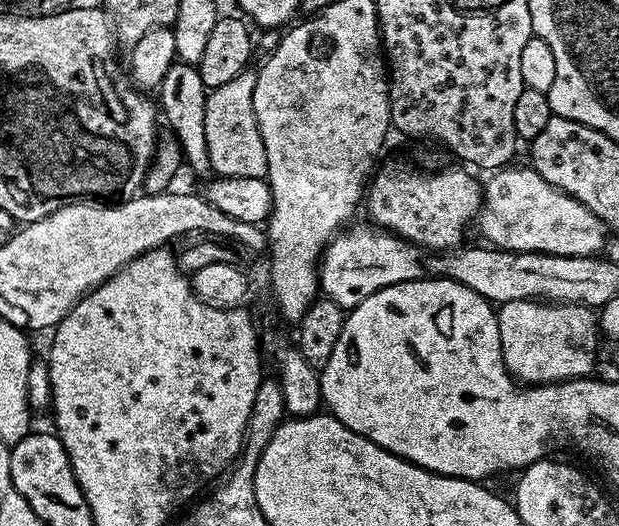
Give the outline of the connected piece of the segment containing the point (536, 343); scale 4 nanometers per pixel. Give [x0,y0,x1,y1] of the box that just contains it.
[496,301,599,386]

